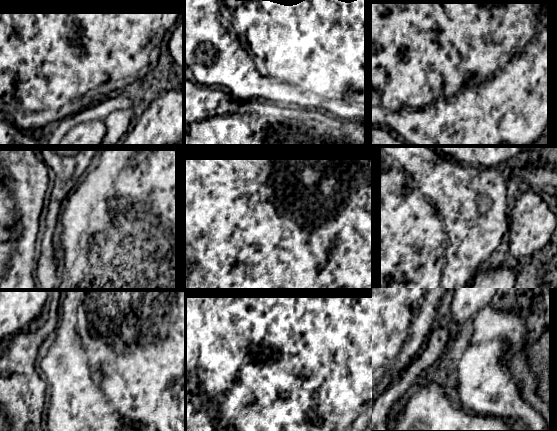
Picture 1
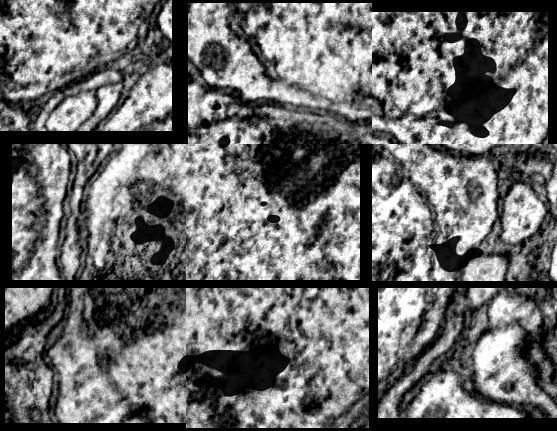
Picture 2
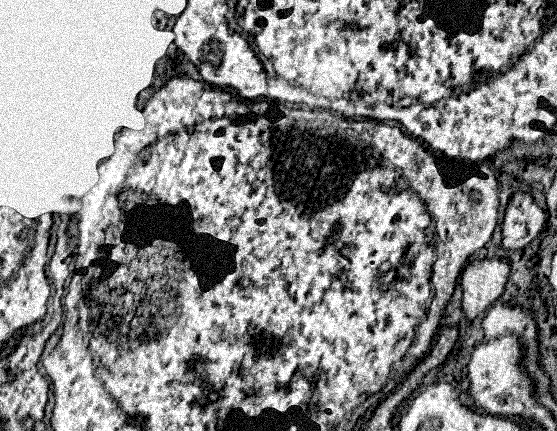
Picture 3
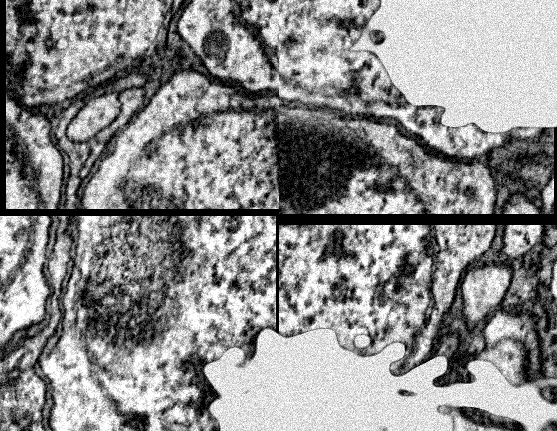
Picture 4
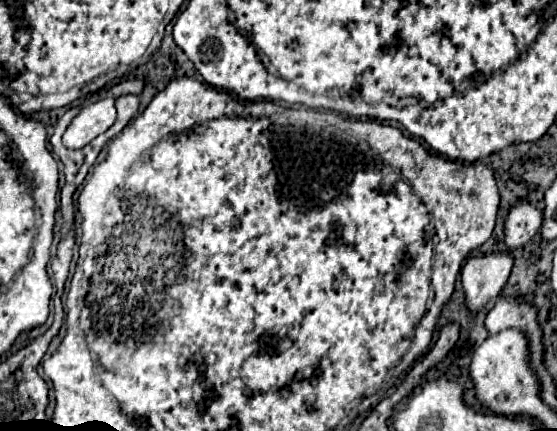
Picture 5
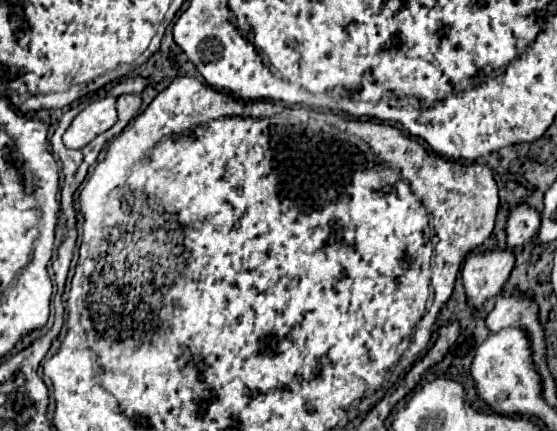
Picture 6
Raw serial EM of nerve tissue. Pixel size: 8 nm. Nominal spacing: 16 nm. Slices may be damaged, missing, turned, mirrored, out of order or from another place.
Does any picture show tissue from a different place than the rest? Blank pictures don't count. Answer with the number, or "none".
none

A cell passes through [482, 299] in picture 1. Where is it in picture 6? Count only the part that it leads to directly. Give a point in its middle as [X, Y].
[484, 274]

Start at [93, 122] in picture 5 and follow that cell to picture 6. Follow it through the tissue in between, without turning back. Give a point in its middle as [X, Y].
[97, 118]

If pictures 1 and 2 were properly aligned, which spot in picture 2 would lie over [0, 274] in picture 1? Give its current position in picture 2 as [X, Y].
[23, 260]

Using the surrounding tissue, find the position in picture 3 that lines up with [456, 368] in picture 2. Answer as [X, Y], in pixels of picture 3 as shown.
[450, 381]

